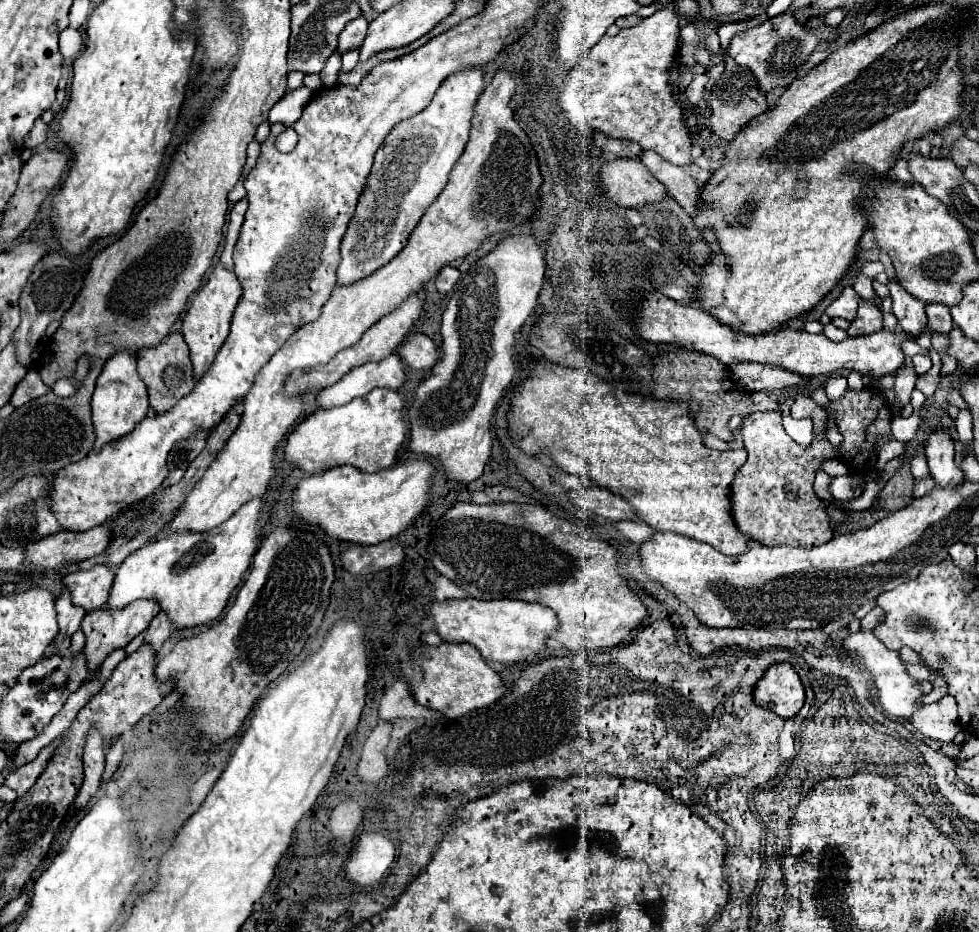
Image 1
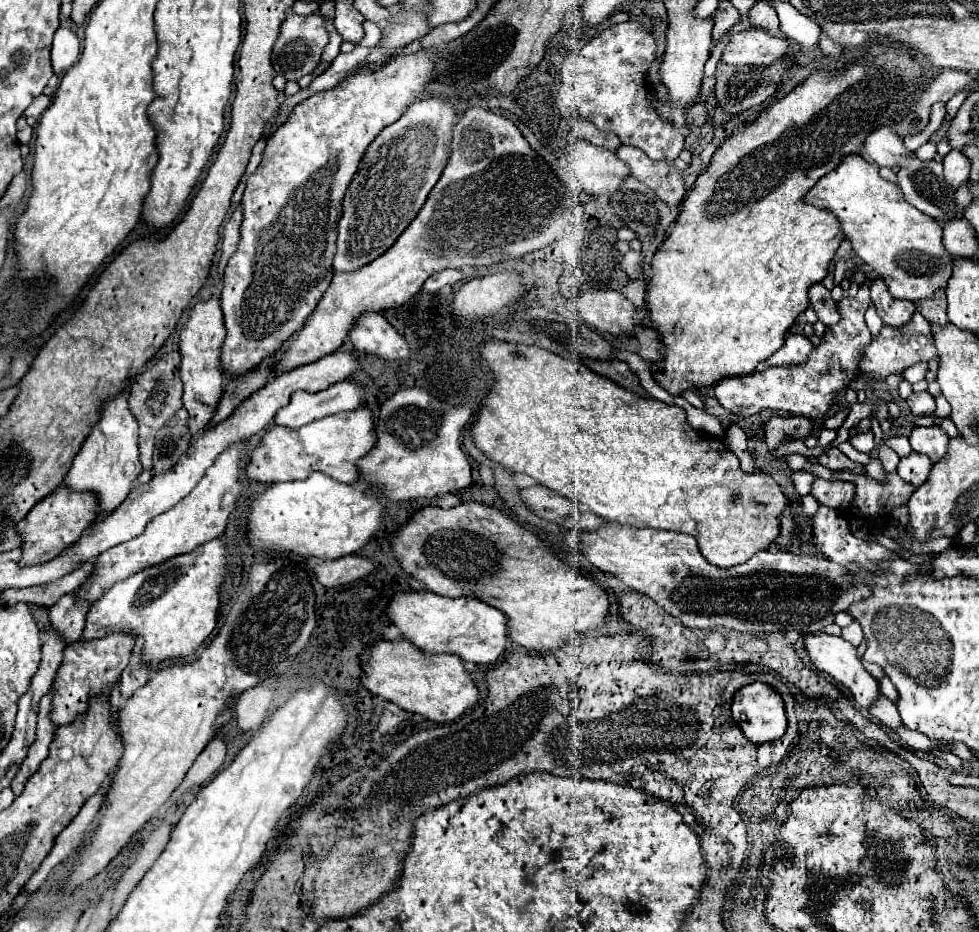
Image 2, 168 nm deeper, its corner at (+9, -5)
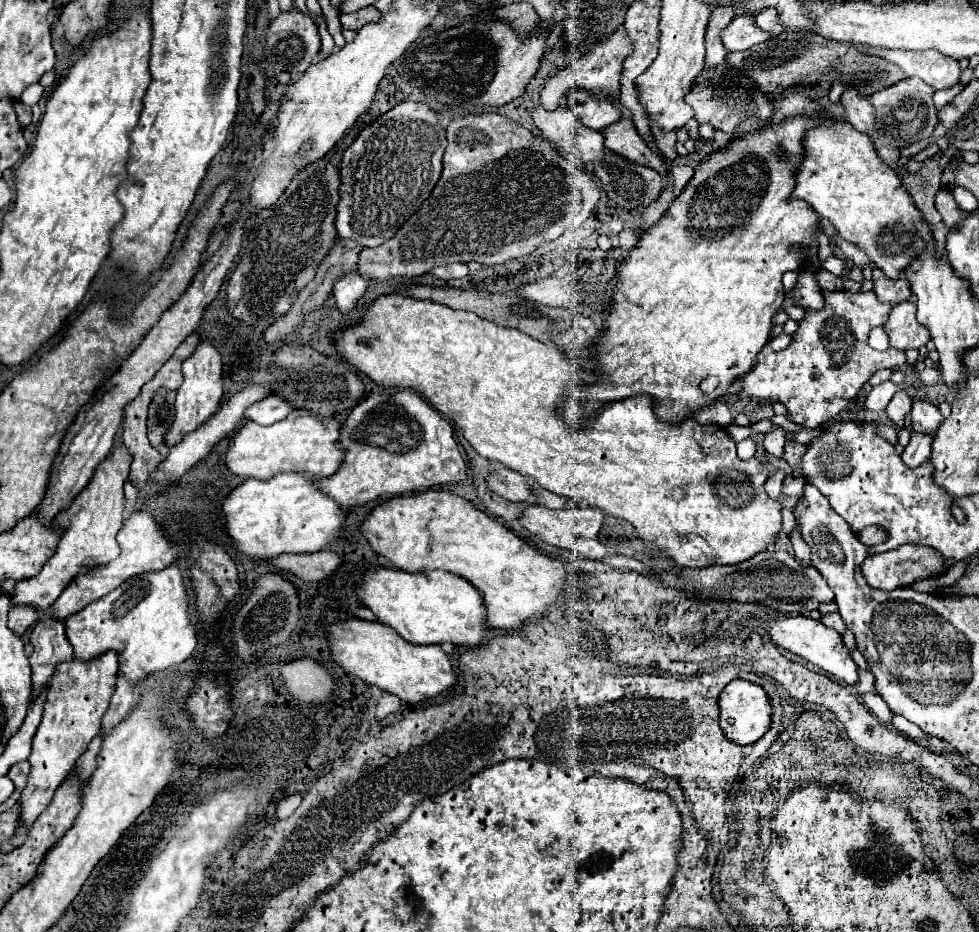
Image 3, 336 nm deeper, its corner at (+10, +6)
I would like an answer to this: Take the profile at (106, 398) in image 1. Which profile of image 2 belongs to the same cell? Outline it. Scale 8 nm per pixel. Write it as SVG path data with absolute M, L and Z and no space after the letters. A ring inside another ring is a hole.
M120 393L116 399L104 405L100 421L92 427L92 433L76 455L64 483L70 491L90 491L98 495L96 511L98 515L108 515L128 497L132 483L136 481L140 471L142 465L138 461L138 423L128 409L128 395Z

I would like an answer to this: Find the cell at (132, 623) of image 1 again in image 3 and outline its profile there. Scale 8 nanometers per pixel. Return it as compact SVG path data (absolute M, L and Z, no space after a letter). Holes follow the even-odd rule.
M105 652L93 660L65 660L57 664L57 670L51 678L49 694L45 700L43 720L33 738L33 752L29 756L31 774L25 790L21 792L21 828L17 836L3 844L5 852L17 848L25 840L25 830L35 822L35 818L47 808L57 786L73 770L77 758L87 750L87 744L101 730L101 718L109 708L109 700L115 692L119 670L117 652Z

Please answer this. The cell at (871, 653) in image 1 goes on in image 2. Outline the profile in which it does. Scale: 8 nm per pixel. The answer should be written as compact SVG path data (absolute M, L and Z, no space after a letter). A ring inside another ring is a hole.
M818 633L818 635L806 635L806 637L804 637L804 649L808 651L808 657L810 657L812 667L814 667L816 671L820 671L820 673L830 675L836 683L844 685L844 687L852 693L854 701L856 701L860 707L868 709L870 705L874 705L876 697L880 695L880 691L878 691L878 681L862 667L862 661L860 661L858 655L856 655L856 647L852 647L850 643L846 643L842 637Z

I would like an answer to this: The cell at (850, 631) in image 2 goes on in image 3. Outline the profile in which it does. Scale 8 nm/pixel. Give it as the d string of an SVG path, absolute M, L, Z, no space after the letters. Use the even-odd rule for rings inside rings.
M825 614L821 622L827 624L829 628L835 628L839 634L843 634L847 630L847 624L845 624L845 620L839 614Z

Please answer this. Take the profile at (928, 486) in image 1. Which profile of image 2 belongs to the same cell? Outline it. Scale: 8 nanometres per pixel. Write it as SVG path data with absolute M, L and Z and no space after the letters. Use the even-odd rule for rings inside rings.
M912 451L908 457L902 457L898 463L898 475L904 481L912 483L914 487L920 487L928 479L930 469L932 469L932 461L916 451Z

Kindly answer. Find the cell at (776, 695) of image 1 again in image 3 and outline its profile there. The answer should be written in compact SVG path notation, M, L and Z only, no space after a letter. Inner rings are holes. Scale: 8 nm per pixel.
M733 680L725 686L725 690L719 696L719 708L721 708L721 728L727 734L729 740L735 740L737 744L753 744L771 728L771 700L763 686L747 682L747 680Z

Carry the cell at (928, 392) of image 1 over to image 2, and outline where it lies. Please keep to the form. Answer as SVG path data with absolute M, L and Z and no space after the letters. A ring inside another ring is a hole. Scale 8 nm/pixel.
M916 427L910 433L910 445L918 453L926 453L932 461L940 461L948 449L948 435L938 427Z

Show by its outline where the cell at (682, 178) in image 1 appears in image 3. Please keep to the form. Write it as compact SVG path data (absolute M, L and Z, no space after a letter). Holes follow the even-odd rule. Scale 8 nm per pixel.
M619 120L611 126L607 126L603 130L603 136L605 136L605 148L611 150L613 154L619 154L627 160L631 160L633 164L639 164L639 166L647 166L647 168L653 168L655 172L659 172L661 176L667 176L667 160L655 152L635 130L633 122L631 120Z

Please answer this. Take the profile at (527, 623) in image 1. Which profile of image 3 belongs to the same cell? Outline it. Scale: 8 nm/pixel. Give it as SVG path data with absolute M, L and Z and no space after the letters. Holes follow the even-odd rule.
M375 568L365 574L365 582L357 590L361 602L377 616L379 622L391 626L397 630L405 640L413 644L443 644L451 642L455 646L479 646L483 640L483 632L487 626L487 610L483 596L473 588L465 578L447 574L443 570L433 570L433 572L417 572L417 574L407 574L403 570L393 570L393 568Z

